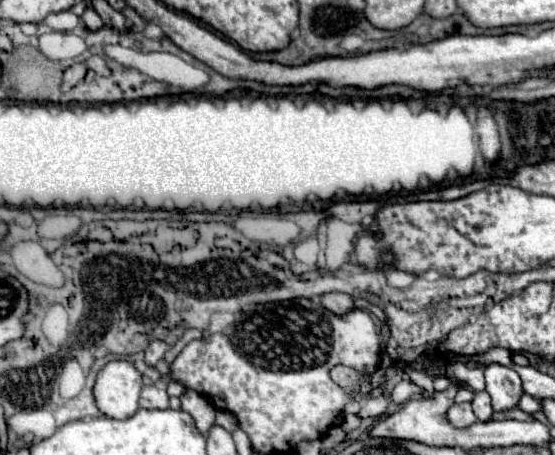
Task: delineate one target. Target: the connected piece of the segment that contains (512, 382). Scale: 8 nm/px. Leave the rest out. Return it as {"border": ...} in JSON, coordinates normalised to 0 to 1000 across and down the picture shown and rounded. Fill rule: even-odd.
{"border":[[[879,800],[872,809],[876,826],[876,862],[886,875],[886,897],[890,901],[915,901],[933,888],[933,875],[941,870],[937,853],[937,826],[905,804],[905,800]]]}

